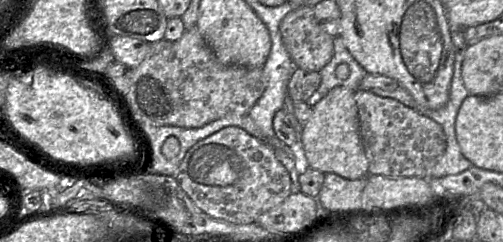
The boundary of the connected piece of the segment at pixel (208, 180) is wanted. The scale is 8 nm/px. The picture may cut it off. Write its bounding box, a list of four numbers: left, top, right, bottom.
[173,126,299,224]

